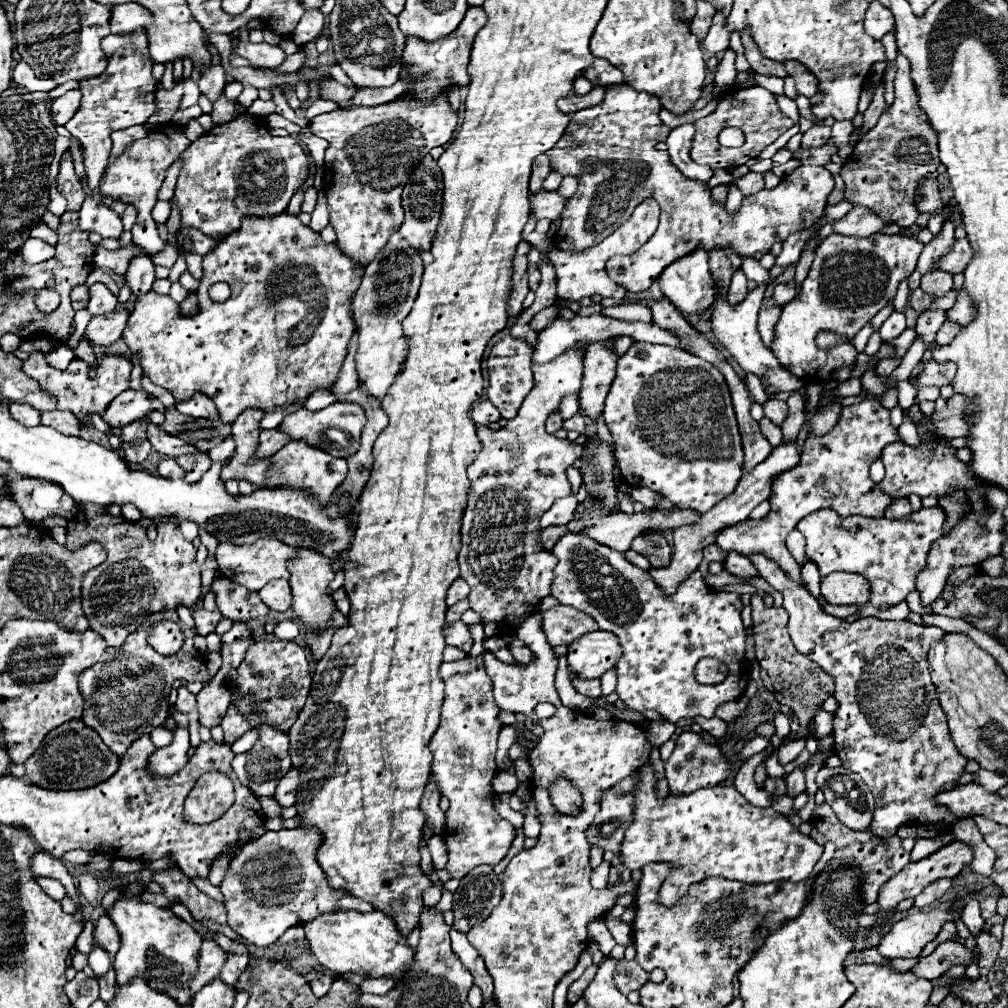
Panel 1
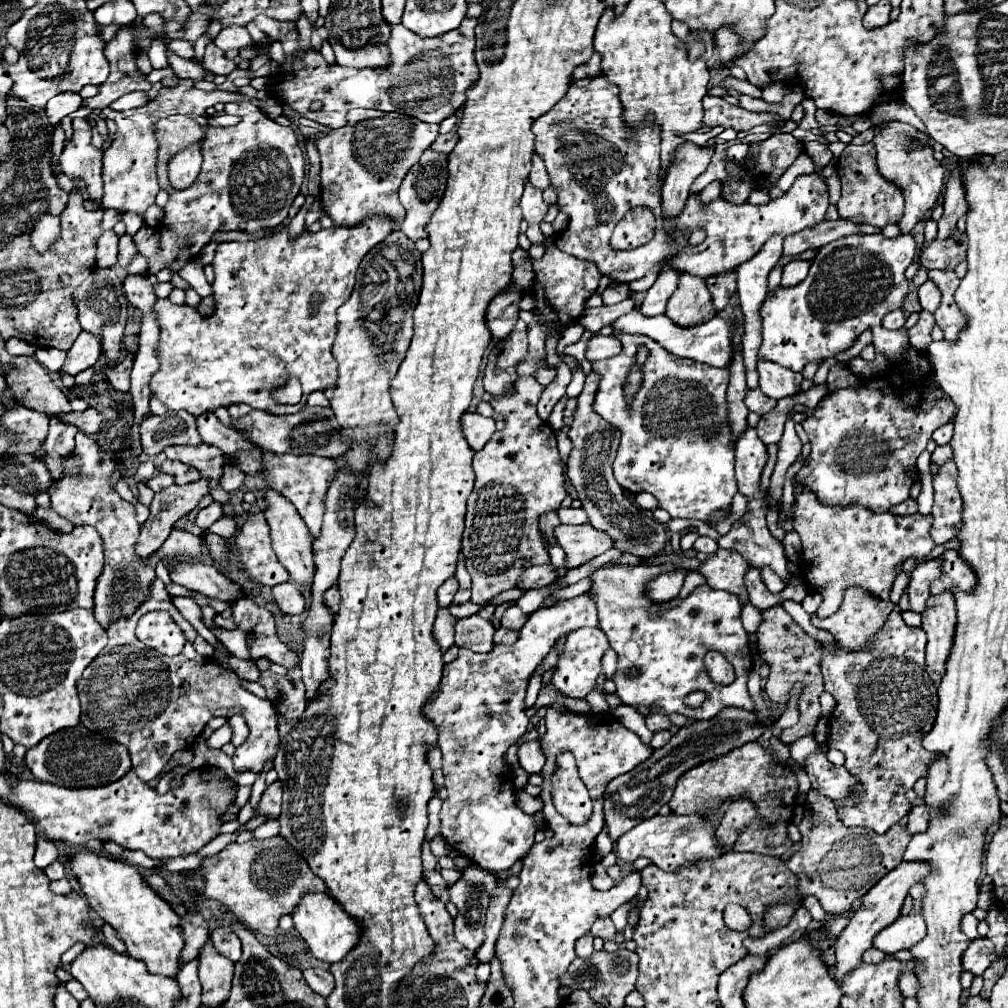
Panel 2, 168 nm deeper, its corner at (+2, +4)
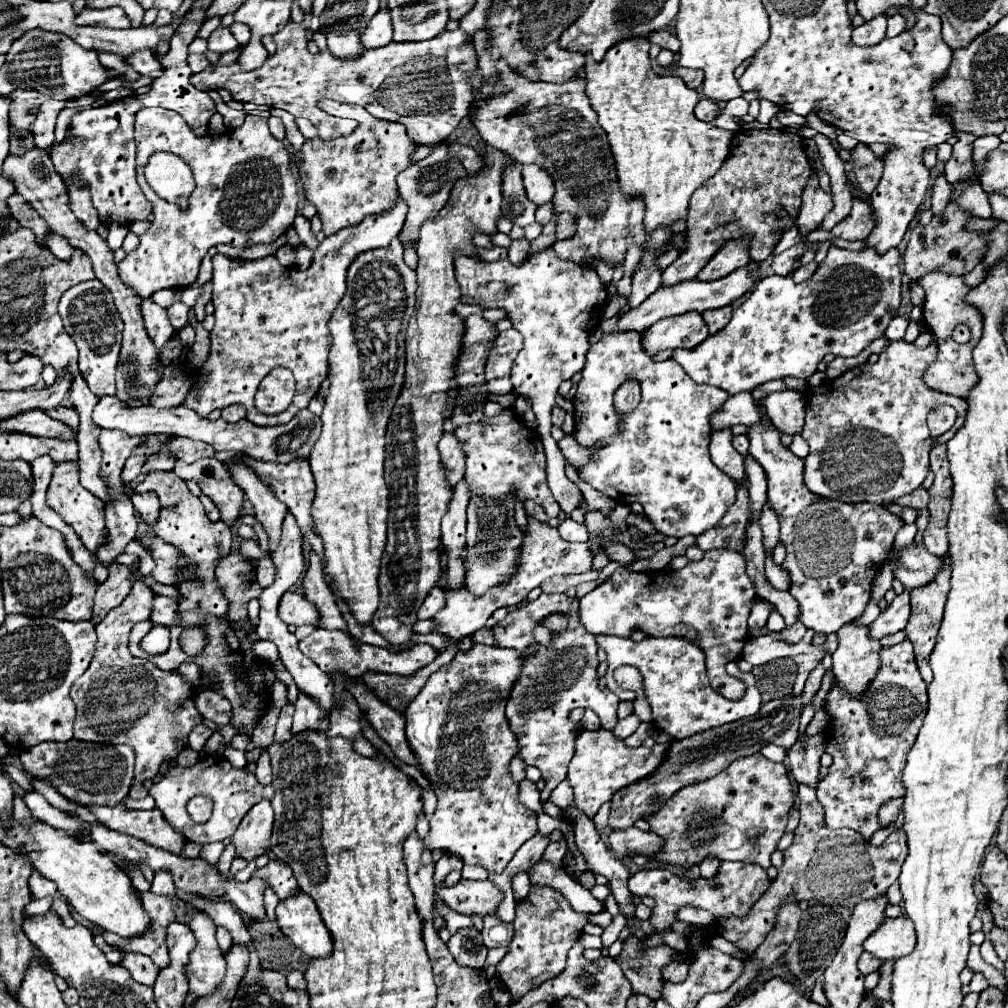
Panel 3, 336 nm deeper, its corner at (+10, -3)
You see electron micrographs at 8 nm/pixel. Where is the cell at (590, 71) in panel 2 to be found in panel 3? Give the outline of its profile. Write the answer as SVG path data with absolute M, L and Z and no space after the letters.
M549 43L543 51L539 51L539 59L535 59L539 67L539 81L565 83L577 77L577 69L585 65L585 57L581 53L569 53L557 47L557 43Z

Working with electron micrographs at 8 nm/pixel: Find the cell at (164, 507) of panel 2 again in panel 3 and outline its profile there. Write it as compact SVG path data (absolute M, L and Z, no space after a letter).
M111 565L109 569L109 577L107 581L103 581L99 587L97 587L97 593L95 593L95 609L93 609L93 619L91 623L93 625L99 625L101 619L115 607L119 607L119 603L127 597L127 591L131 589L131 585L139 581L139 579L133 579L131 575L131 569L125 567L125 565Z

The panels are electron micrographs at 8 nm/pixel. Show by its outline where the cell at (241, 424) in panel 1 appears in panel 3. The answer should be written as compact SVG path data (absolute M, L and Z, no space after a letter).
M229 405L229 407L225 407L223 409L223 419L225 421L229 421L229 423L235 423L235 421L239 421L239 419L243 419L247 415L247 411L243 411L243 407L239 407L239 405Z

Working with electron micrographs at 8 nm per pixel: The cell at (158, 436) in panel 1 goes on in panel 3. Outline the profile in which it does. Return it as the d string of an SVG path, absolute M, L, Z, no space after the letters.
M215 457L199 459L195 463L183 463L177 461L175 475L181 479L193 479L199 483L201 491L217 505L221 511L221 521L227 525L233 525L243 509L243 491L231 481L229 471L223 467L223 463Z

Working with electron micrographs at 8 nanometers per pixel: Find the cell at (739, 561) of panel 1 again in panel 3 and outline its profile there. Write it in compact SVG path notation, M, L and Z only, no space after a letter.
M755 601L749 615L749 629L763 629L767 625L769 613L771 613L771 603Z

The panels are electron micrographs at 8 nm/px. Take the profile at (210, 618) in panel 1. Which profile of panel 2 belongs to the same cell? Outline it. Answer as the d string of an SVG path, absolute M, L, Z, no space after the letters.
M173 598L173 604L175 604L175 608L183 614L183 618L199 632L199 636L203 636L209 644L217 646L217 638L215 638L215 634L203 624L201 608L199 608L199 604L197 604L193 598Z

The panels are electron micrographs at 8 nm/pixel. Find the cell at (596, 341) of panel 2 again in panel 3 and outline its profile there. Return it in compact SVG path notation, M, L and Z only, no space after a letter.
M551 247L529 255L521 265L513 265L509 259L485 263L477 257L455 255L455 275L461 287L461 303L477 303L483 309L505 309L513 327L523 335L523 349L513 363L511 381L515 391L529 397L533 403L533 413L539 423L537 433L541 435L547 455L549 489L561 511L567 515L581 505L583 493L577 483L569 481L565 475L563 453L551 437L551 407L555 405L559 385L583 371L585 355L589 351L587 337L591 329L599 325L601 309L607 299L607 287L601 283L597 287L595 271L583 273L581 281L581 267L567 259L559 259Z

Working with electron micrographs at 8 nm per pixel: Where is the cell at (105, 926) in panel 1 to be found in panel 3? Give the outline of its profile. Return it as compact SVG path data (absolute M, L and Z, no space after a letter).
M123 953L123 967L129 969L131 977L143 985L153 987L155 985L155 975L159 975L159 967L147 957L147 955L137 955L137 953Z

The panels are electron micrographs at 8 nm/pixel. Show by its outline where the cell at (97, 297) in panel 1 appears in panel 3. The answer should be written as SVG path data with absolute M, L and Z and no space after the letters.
M97 279L79 283L61 297L59 315L63 319L65 331L73 337L79 349L79 371L85 377L89 389L99 399L103 395L115 395L115 371L119 361L123 323L119 319L111 293Z

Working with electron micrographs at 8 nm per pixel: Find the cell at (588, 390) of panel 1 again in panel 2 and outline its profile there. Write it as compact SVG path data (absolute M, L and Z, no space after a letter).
M591 370L585 378L583 392L577 396L579 404L575 410L575 420L569 430L573 450L571 450L569 464L567 464L569 466L567 476L577 490L577 496L583 504L583 510L589 514L589 522L597 530L607 532L615 540L615 548L619 548L621 552L635 554L639 558L653 558L655 554L663 552L663 548L665 548L665 542L667 542L665 526L661 522L649 518L647 514L643 514L631 500L627 500L623 488L619 486L619 482L613 476L611 464L613 464L621 434L617 428L607 424L593 410L597 386L599 386L599 374L595 370Z

